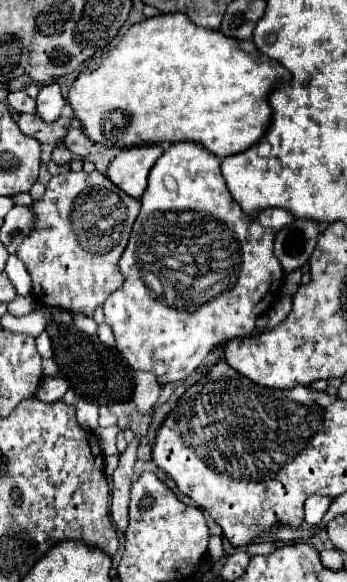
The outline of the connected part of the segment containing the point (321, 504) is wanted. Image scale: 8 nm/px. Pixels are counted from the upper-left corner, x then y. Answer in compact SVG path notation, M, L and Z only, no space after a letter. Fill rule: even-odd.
M310 496L308 500L306 500L306 522L310 524L310 526L316 526L320 520L322 520L322 516L326 514L326 510L328 510L328 506L330 506L330 498L326 498L326 496Z

